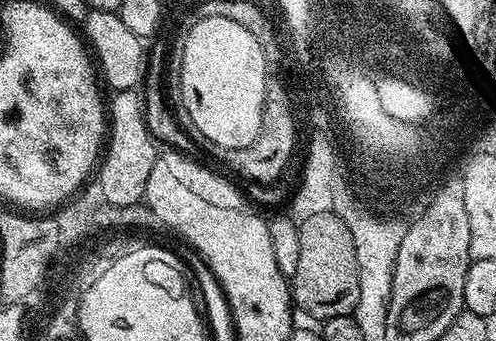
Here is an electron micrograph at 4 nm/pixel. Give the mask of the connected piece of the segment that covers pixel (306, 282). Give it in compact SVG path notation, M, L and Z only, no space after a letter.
M334 217L310 218L302 231L300 264L296 266L296 275L292 279L293 304L308 316L318 317L319 322L324 322L336 315L351 316L359 299L360 271L352 233L346 232Z

